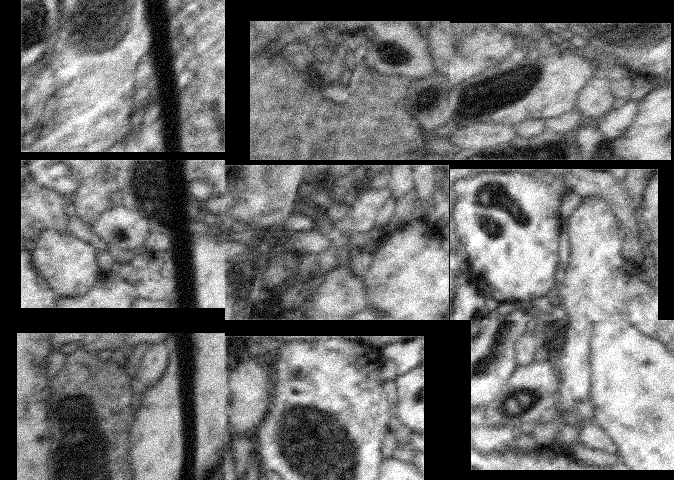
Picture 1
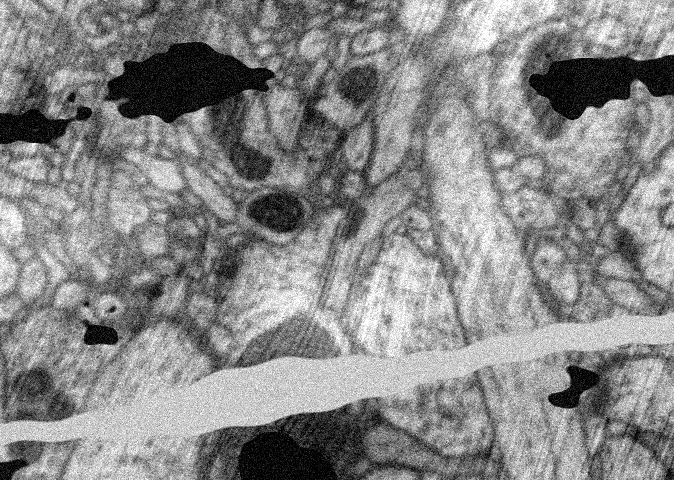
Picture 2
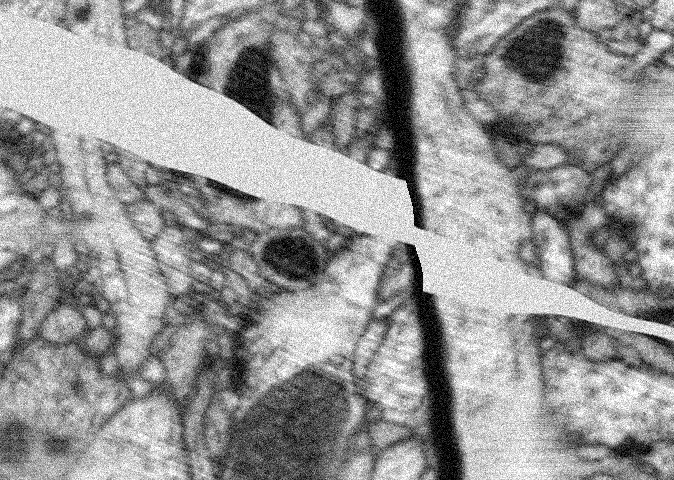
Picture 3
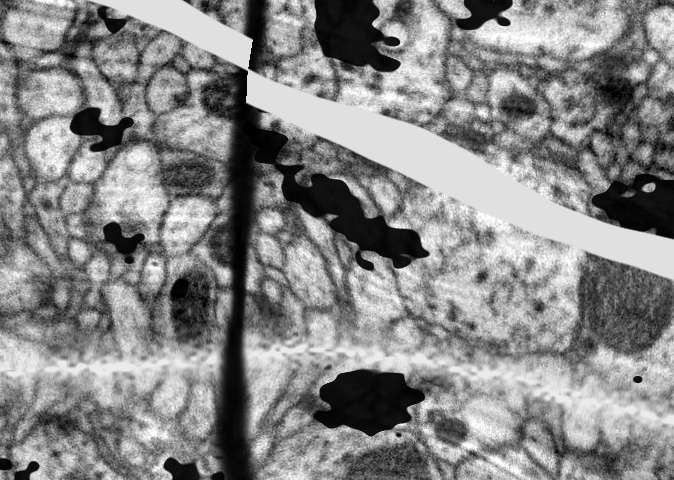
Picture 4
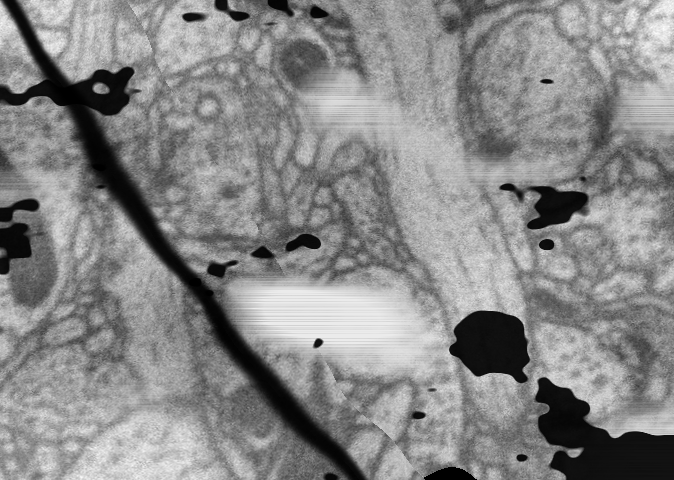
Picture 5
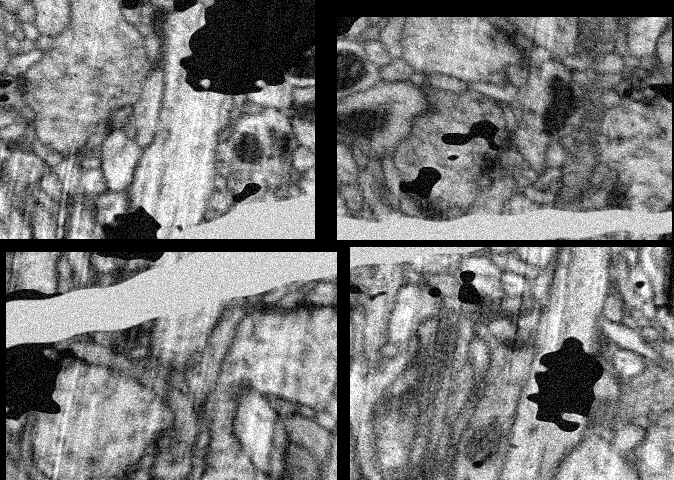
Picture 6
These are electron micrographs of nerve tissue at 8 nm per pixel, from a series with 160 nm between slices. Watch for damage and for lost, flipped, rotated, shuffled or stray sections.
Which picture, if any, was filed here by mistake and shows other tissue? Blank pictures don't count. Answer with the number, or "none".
4

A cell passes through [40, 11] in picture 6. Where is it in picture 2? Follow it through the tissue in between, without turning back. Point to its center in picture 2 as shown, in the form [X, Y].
[608, 33]

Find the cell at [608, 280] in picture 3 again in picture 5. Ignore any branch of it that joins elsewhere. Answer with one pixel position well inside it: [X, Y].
[551, 260]

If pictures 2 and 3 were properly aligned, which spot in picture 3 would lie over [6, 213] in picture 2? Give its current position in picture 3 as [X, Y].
[19, 248]

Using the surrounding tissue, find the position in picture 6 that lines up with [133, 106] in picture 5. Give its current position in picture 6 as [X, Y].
[533, 82]

